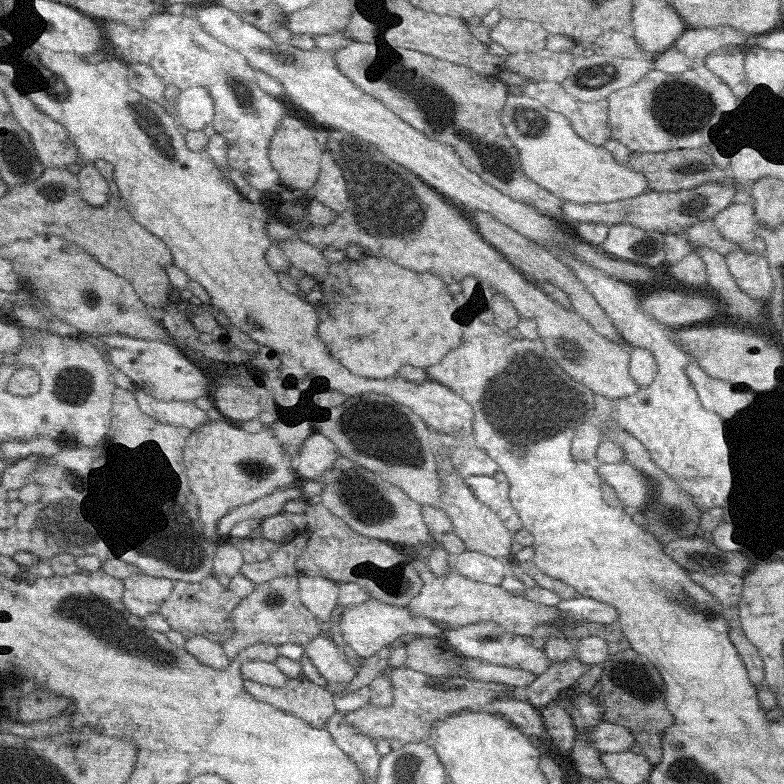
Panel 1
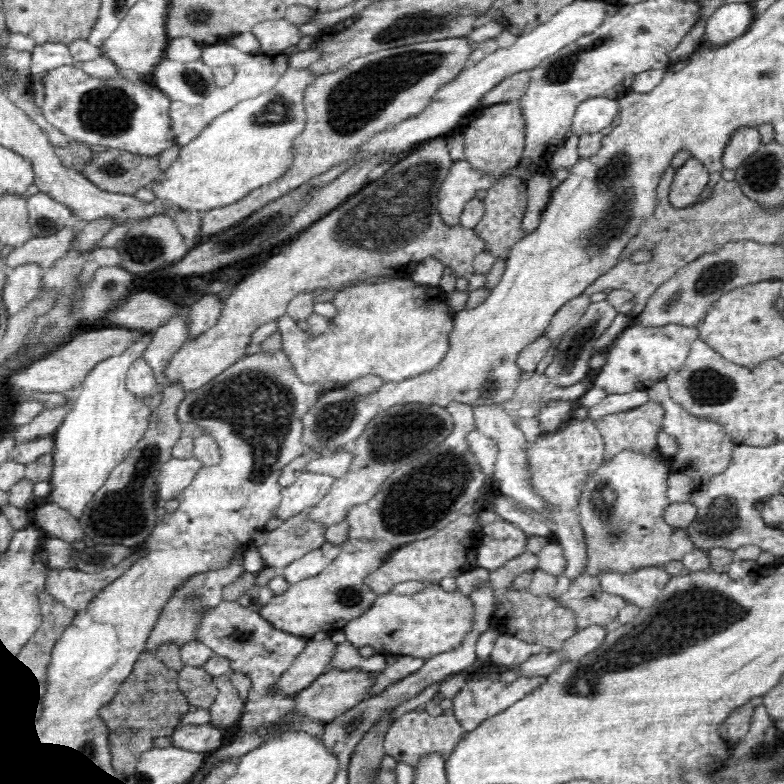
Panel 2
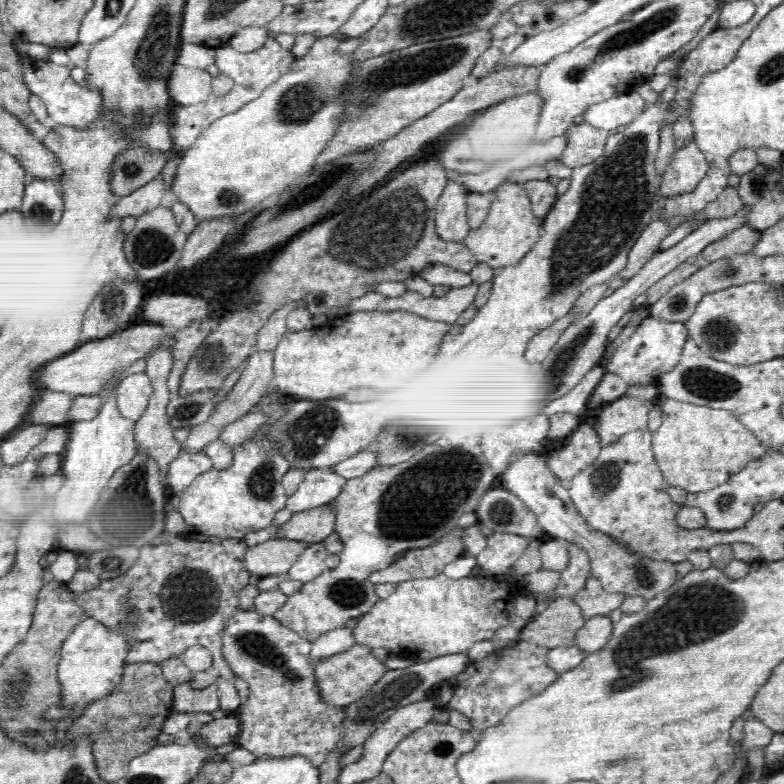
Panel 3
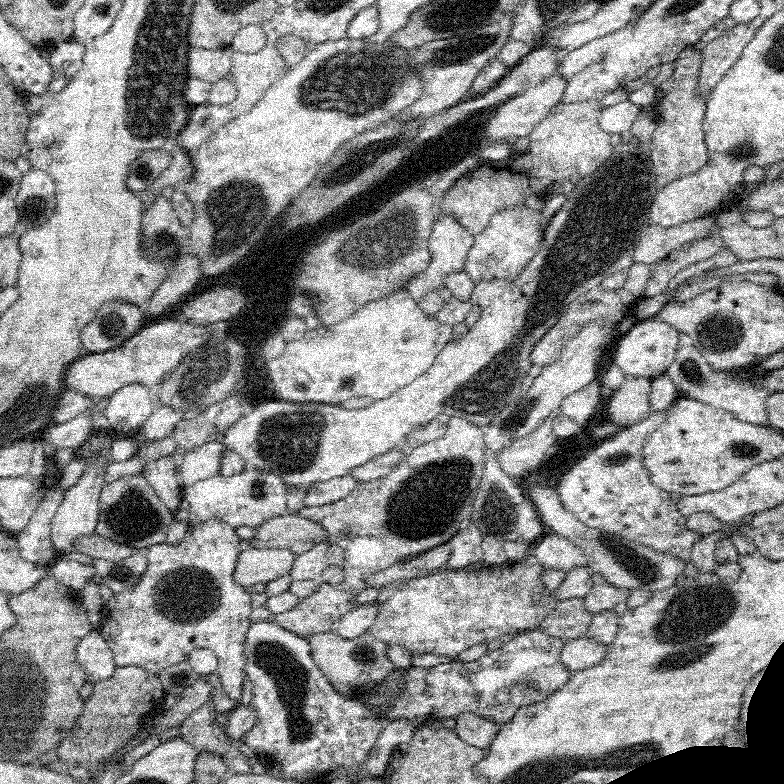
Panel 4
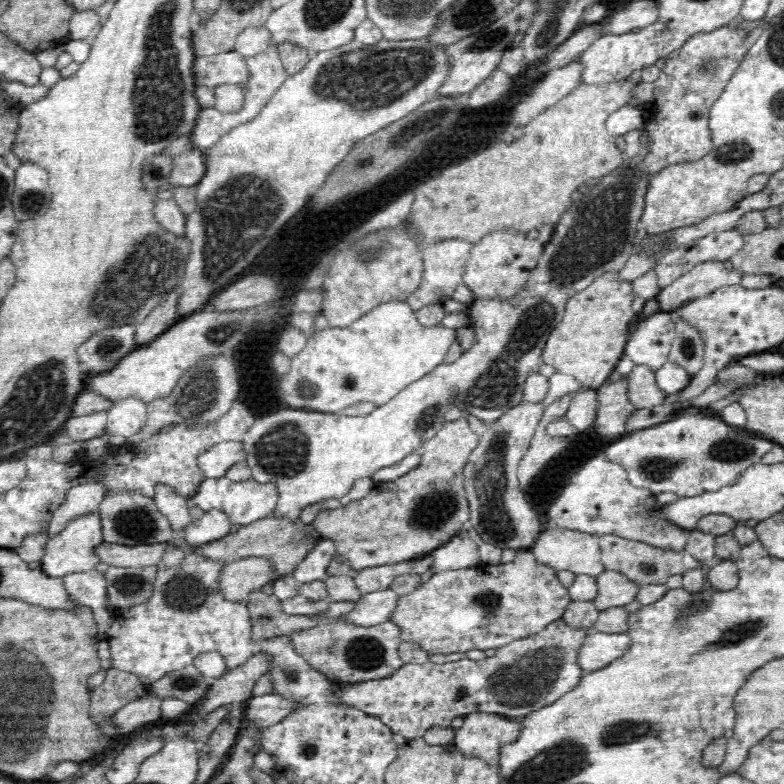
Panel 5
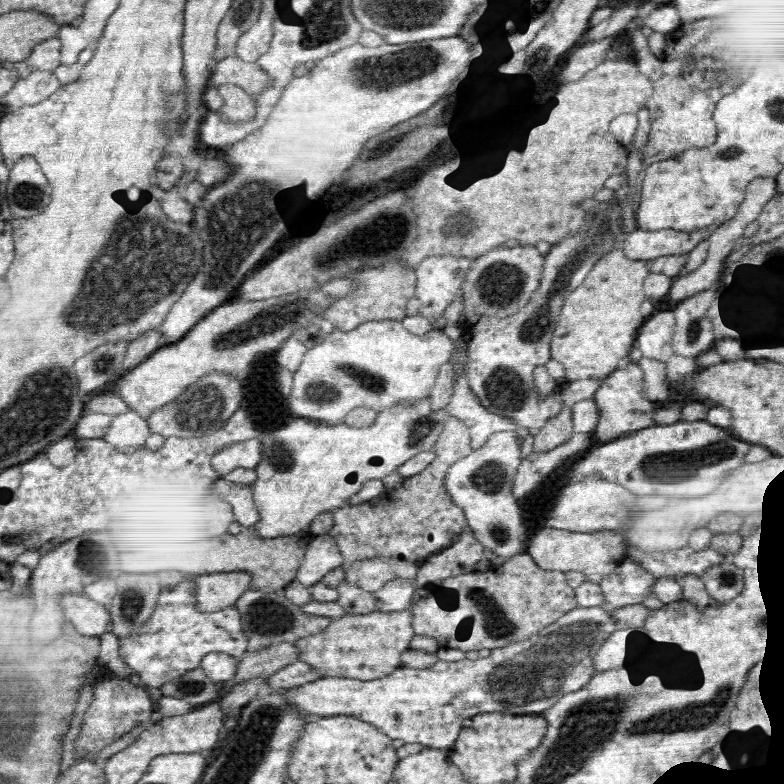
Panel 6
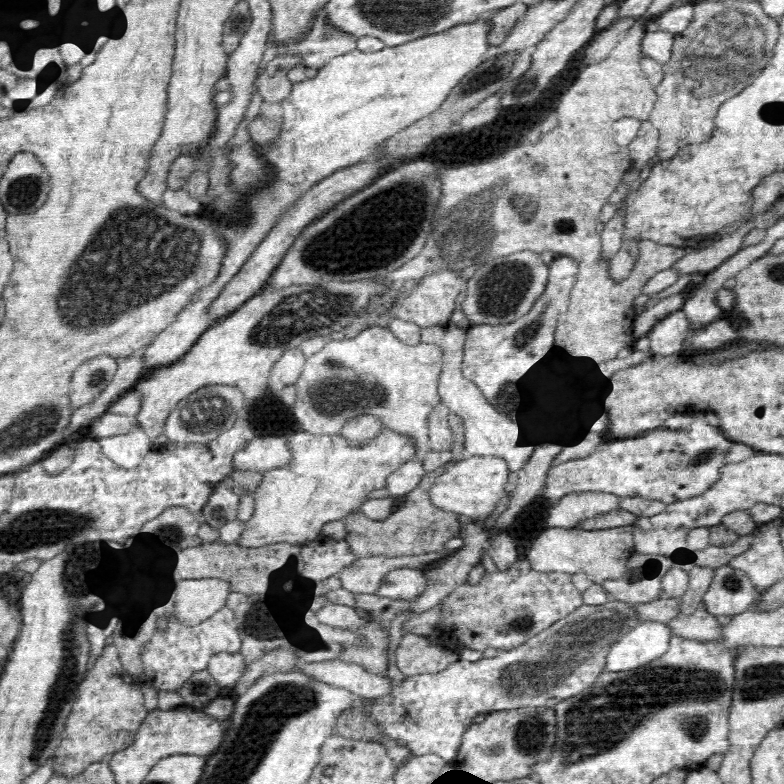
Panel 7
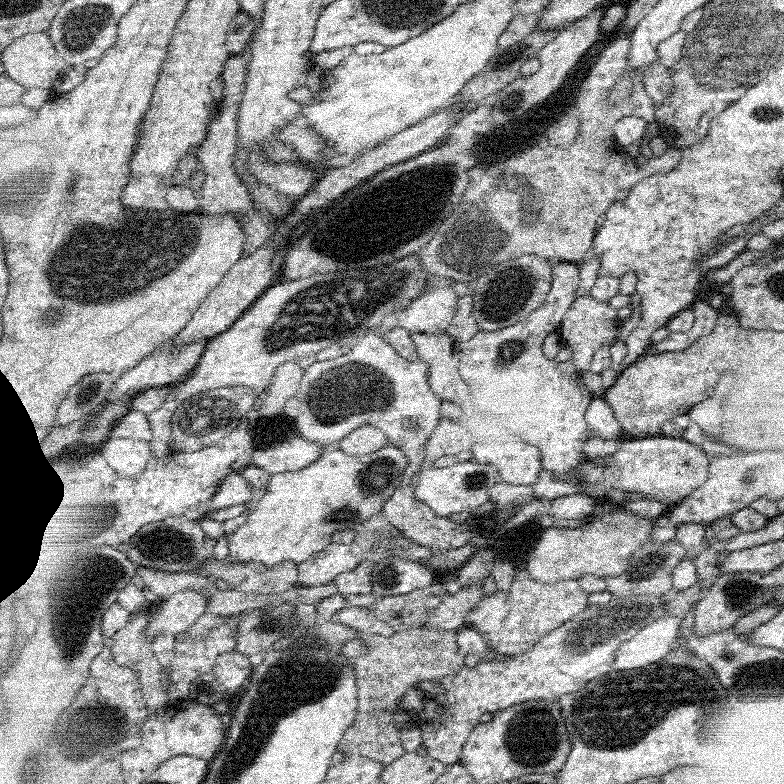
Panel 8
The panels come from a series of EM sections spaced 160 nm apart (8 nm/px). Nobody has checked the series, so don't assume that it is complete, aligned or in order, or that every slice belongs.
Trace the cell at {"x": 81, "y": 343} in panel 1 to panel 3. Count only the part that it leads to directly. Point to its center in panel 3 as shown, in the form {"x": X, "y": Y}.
{"x": 755, "y": 395}

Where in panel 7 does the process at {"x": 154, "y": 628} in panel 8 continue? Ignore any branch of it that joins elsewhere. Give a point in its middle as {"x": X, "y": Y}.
{"x": 196, "y": 600}

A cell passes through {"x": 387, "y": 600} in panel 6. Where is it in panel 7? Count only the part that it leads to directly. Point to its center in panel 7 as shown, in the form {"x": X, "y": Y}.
{"x": 400, "y": 584}

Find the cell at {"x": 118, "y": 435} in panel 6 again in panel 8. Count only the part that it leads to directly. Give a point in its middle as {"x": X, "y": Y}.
{"x": 128, "y": 456}

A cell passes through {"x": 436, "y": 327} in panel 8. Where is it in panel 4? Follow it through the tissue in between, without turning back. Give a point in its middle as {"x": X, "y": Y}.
{"x": 449, "y": 245}

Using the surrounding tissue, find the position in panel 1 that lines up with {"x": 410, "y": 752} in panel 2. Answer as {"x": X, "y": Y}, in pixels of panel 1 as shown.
{"x": 373, "y": 752}

